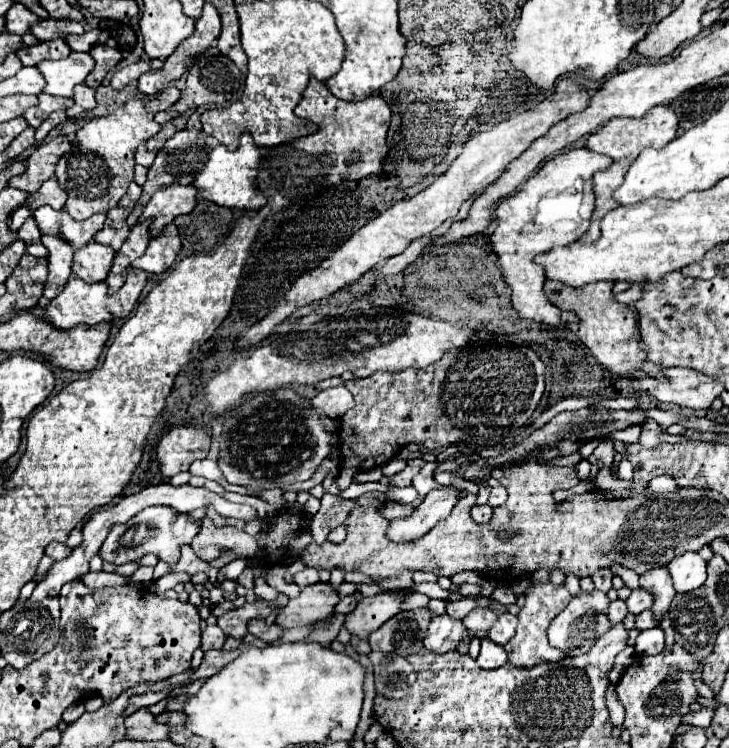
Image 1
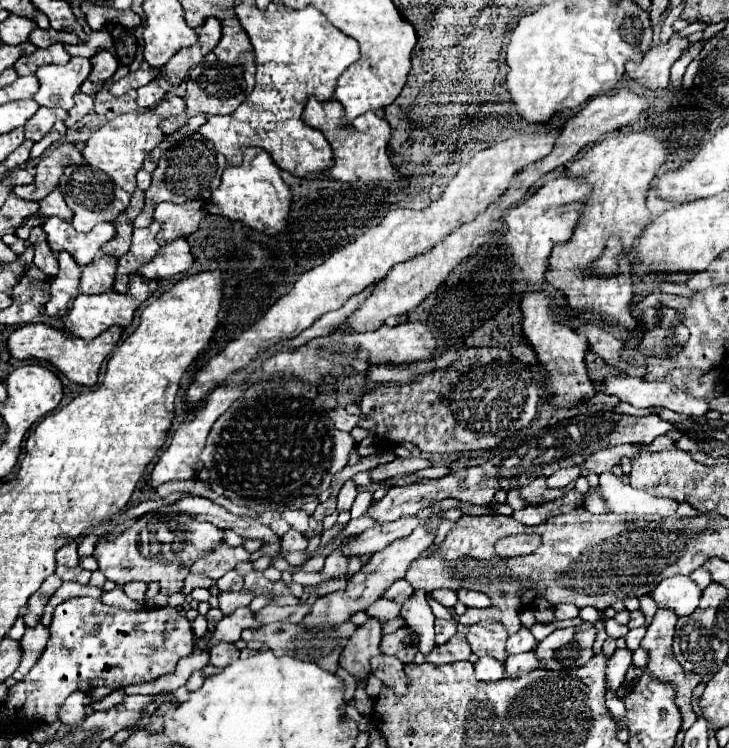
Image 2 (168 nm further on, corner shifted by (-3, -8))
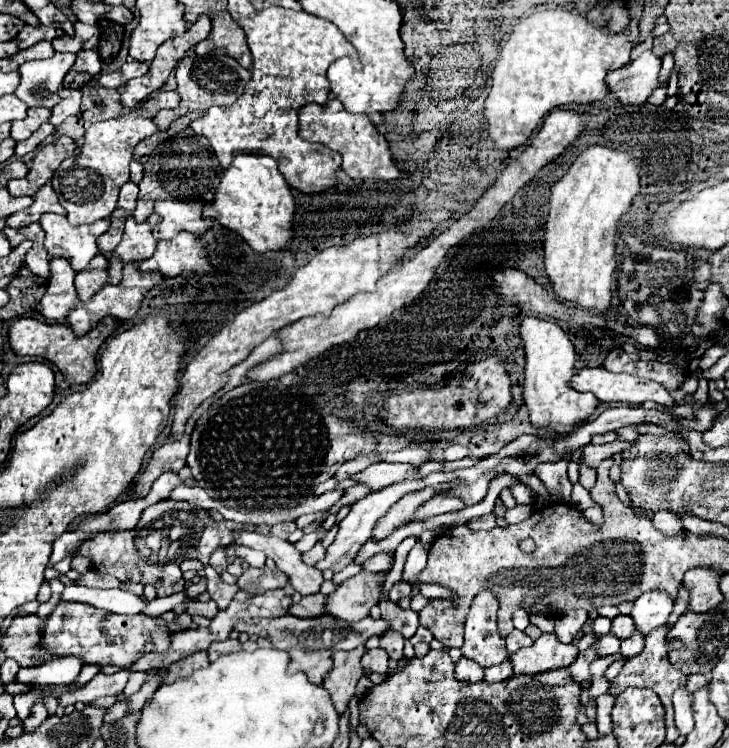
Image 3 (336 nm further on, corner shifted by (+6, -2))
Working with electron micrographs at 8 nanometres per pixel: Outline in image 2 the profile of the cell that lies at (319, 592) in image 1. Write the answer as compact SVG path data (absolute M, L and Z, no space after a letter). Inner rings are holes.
M436 514L434 518L428 520L428 526L432 528L432 532L426 530L426 526L418 526L414 530L412 536L408 538L400 538L396 542L392 542L390 546L386 546L380 554L372 554L372 558L362 566L362 570L358 574L354 574L350 580L348 580L348 586L340 592L332 592L332 594L326 594L322 598L318 598L312 606L312 612L304 618L302 624L306 626L312 626L312 628L322 628L322 626L334 626L334 624L342 624L342 622L348 622L356 612L366 612L368 606L372 602L376 602L378 598L384 596L384 592L400 578L406 576L406 570L410 566L412 560L416 560L420 556L422 550L426 550L432 540L434 540L434 534L438 530L442 522L442 514Z

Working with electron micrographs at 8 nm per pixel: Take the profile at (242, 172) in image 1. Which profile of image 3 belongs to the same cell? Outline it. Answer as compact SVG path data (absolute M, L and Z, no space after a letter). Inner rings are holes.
M237 154L231 166L221 174L213 202L203 206L207 218L215 218L221 226L237 232L255 252L285 250L291 238L295 202L289 184L277 170L277 162L263 154Z

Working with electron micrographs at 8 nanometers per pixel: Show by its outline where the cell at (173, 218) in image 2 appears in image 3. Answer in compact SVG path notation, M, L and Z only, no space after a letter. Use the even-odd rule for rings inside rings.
M157 200L155 212L163 218L155 228L153 236L157 240L169 240L179 232L191 232L201 236L205 230L213 226L211 218L203 218L201 202L173 202L173 200Z

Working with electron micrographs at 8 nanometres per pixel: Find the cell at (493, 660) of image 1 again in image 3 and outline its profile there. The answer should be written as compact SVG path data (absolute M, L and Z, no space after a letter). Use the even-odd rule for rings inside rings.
M461 658L457 664L455 664L455 678L457 680L463 680L463 682L479 682L483 680L483 668L479 668L479 664L475 664L475 660L469 660L469 658Z

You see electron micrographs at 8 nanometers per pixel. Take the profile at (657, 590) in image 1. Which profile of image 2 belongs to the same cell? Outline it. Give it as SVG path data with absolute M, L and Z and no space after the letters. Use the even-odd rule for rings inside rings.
M658 610L658 612L656 612L656 618L654 618L652 626L648 626L648 632L646 632L646 636L642 638L642 644L640 644L640 646L642 646L642 648L646 650L646 654L648 654L648 664L646 664L644 670L646 670L654 680L672 684L672 686L676 688L676 706L680 708L680 714L682 714L680 732L686 732L686 730L692 726L692 722L696 720L696 714L694 714L694 710L692 710L690 700L692 700L694 688L702 682L702 676L696 674L696 672L686 672L686 670L678 664L678 660L674 658L674 654L672 654L672 640L674 640L676 620L678 620L678 618L672 614L672 610Z

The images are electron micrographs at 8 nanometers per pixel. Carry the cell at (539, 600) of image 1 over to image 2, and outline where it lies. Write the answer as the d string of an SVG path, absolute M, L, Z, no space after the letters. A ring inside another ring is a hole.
M526 652L526 654L516 654L516 656L508 656L508 660L504 662L504 670L508 678L518 678L522 674L528 674L530 670L536 670L540 662L536 662L536 654L534 652Z

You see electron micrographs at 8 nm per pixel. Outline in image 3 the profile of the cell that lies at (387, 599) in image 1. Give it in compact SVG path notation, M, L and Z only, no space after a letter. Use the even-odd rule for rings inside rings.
M359 646L349 652L333 652L333 668L323 680L323 688L331 694L333 706L339 714L347 710L349 698L355 694L355 686L359 678L363 676L363 666L361 666L361 656L367 652L365 646Z

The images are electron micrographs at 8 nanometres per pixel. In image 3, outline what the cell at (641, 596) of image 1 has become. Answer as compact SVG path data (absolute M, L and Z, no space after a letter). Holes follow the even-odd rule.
M619 614L617 618L613 618L613 626L611 626L611 634L615 634L617 638L625 640L631 636L631 632L635 630L635 622L631 620L631 616L627 614Z

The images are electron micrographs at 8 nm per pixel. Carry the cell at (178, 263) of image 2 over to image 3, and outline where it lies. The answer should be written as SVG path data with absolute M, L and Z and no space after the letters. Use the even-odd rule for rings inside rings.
M179 232L171 240L159 240L151 258L139 262L143 272L161 272L163 276L179 276L183 272L215 272L207 260L201 240L189 232Z

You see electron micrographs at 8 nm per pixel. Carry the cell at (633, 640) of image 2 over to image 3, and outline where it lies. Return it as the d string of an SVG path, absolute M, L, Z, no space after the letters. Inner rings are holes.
M611 634L599 636L597 642L595 642L595 646L599 648L599 656L617 654L617 652L619 652L619 644L621 644L621 640L615 640L615 636L611 636Z

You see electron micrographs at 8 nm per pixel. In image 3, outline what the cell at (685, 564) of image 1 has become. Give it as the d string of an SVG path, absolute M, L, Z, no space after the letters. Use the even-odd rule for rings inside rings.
M651 590L635 600L631 616L635 620L635 628L639 628L643 634L649 634L651 628L665 624L671 612L673 612L671 596L667 596L667 592Z

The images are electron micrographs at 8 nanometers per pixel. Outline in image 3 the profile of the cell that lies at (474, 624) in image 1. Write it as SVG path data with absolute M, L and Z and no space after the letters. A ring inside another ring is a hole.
M483 590L472 601L465 622L465 644L461 646L463 656L475 660L483 668L509 658L505 640L497 630L497 608L497 598L489 590Z

